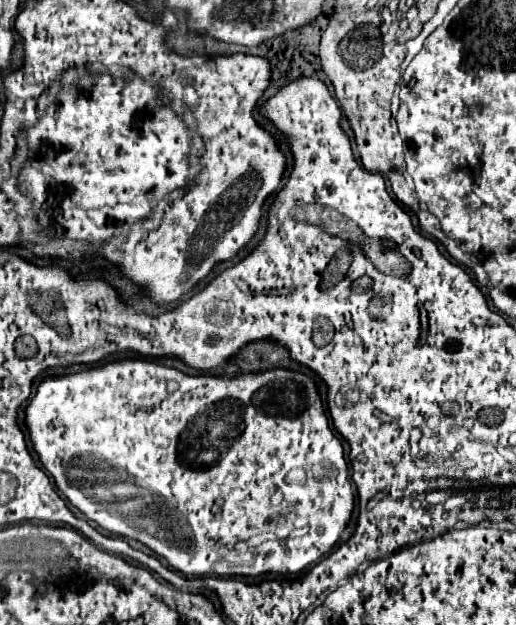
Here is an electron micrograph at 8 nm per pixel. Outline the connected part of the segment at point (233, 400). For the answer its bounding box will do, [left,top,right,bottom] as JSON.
[25,358,355,578]

